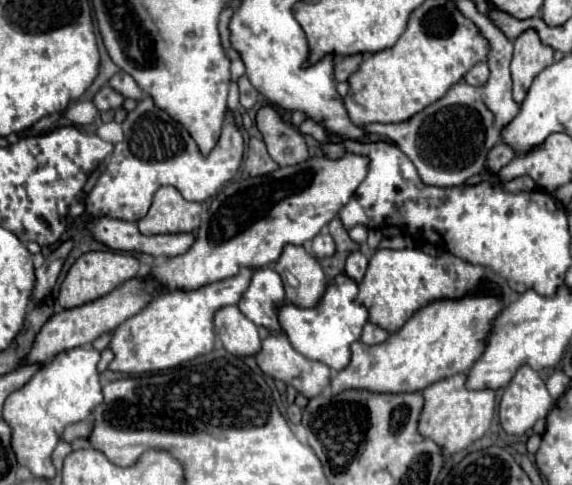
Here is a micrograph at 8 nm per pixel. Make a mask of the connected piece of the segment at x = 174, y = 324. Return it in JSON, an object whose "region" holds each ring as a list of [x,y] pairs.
{"region":[[[245,267],[235,277],[221,279],[193,291],[175,289],[155,295],[153,301],[141,313],[133,315],[115,329],[113,339],[109,343],[109,349],[115,353],[115,359],[111,361],[109,369],[137,375],[149,371],[163,371],[179,363],[191,361],[199,355],[207,355],[215,345],[213,315],[225,305],[239,303],[241,295],[249,287],[253,271],[255,269]]]}

